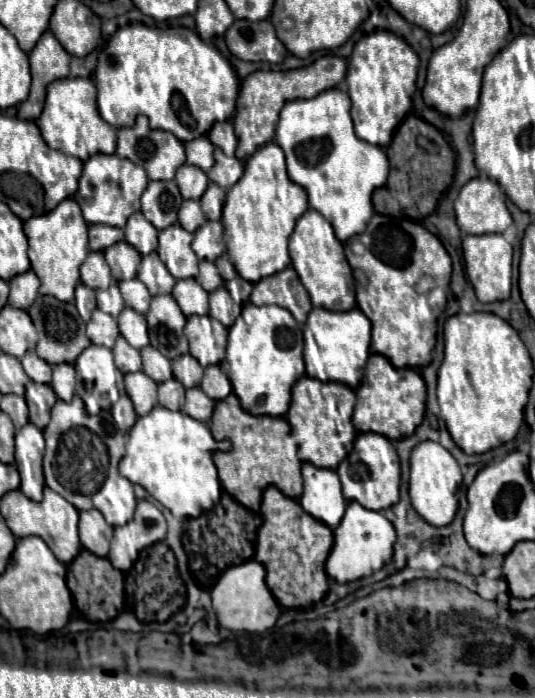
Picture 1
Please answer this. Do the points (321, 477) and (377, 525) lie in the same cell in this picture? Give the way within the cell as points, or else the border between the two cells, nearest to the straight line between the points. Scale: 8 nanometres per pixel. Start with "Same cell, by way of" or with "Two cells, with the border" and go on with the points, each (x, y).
Two cells, with the border (333, 529), (335, 529), (341, 523), (342, 517), (345, 515), (345, 510), (348, 506), (348, 501)

